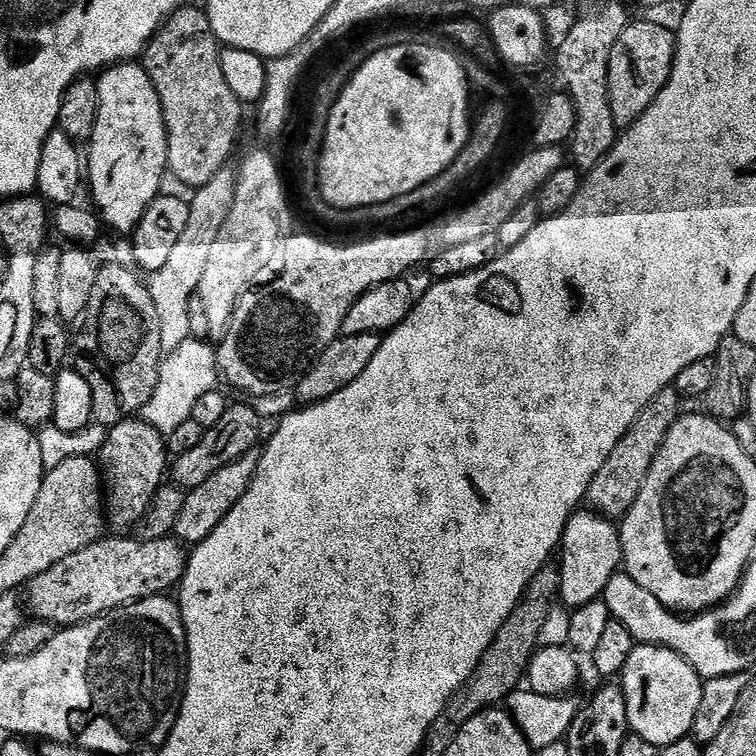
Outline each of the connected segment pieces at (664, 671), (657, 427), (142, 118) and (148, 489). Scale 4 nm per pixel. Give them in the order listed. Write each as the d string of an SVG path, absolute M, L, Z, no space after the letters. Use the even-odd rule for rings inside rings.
M637 644L624 667L622 687L628 711L628 726L635 735L646 738L646 742L654 742L657 749L662 749L670 742L678 742L678 738L691 733L694 714L698 714L698 702L702 702L704 680L696 673L694 666L690 666L690 662L686 662L686 658L674 650L660 644Z
M670 387L662 390L662 394L658 394L658 398L654 398L654 402L650 402L650 406L646 406L642 414L638 414L630 430L626 430L622 442L618 442L618 446L610 450L610 458L602 462L602 470L598 470L598 474L594 474L594 478L590 481L586 500L595 511L609 518L623 518L630 510L630 506L634 506L646 482L646 474L658 450L664 445L666 434L670 434L670 426L674 426L674 422L682 415L680 403L682 403L680 393L675 387Z
M121 62L112 65L111 68L103 69L99 73L96 80L98 86L98 122L94 122L94 134L92 139L87 141L86 148L86 180L92 183L92 200L97 204L98 215L105 225L108 224L113 228L116 234L131 234L136 231L140 219L146 214L146 210L153 204L160 195L160 183L165 172L168 171L168 131L164 125L164 115L162 114L162 106L158 102L158 90L154 90L154 82L150 78L150 74L140 62Z
M129 417L107 431L98 453L98 466L105 492L105 521L111 535L129 535L140 523L154 494L165 481L169 464L165 437L147 420Z

